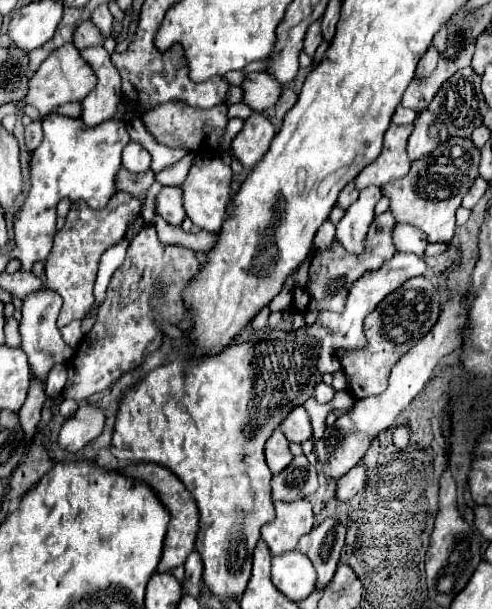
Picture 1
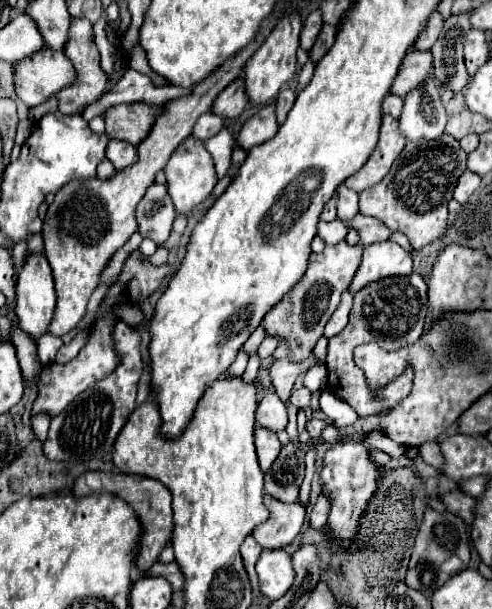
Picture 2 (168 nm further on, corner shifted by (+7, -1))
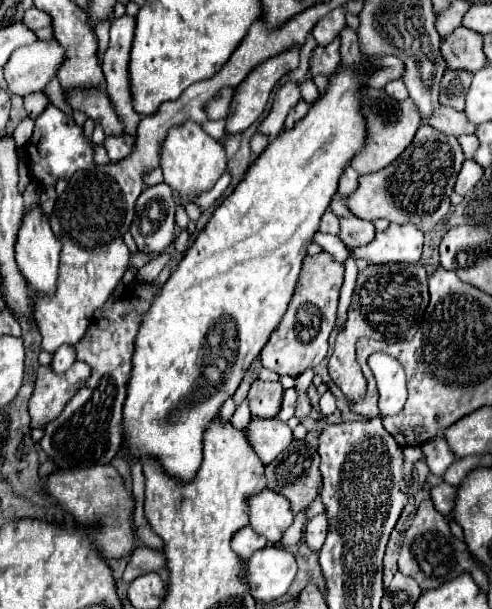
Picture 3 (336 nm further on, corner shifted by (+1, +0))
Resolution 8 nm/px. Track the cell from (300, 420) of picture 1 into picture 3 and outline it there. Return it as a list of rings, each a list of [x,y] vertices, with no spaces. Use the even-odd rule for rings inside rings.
[[[254,380],[248,390],[248,406],[252,416],[258,418],[276,418],[280,410],[284,388],[280,382]]]

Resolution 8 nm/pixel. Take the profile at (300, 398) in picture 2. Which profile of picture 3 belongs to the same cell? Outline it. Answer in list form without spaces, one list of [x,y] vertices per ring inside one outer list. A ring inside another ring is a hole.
[[[290,388],[290,390],[286,390],[284,396],[282,396],[282,406],[280,406],[278,418],[280,418],[282,422],[286,422],[288,418],[294,416],[294,408],[296,408],[296,390]]]

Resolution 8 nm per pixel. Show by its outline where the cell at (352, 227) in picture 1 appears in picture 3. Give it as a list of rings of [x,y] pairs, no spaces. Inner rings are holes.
[[[346,166],[342,176],[340,176],[340,184],[338,184],[338,194],[342,198],[346,198],[346,194],[352,194],[352,190],[356,190],[356,180],[358,180],[358,174],[352,166]]]

